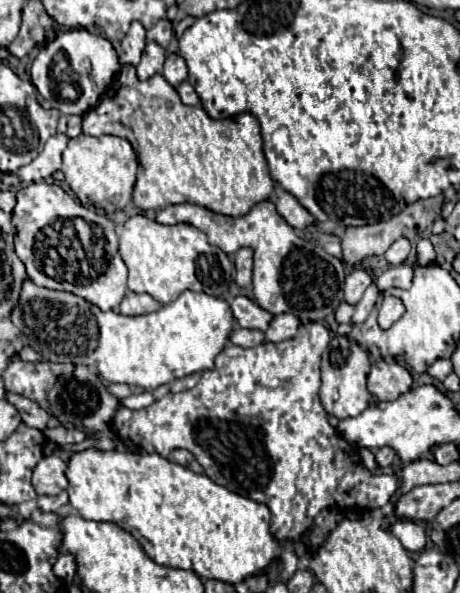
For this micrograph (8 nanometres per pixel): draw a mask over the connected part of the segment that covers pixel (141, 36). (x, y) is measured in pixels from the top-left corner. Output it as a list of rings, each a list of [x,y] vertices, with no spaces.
[[[134,21],[130,25],[130,31],[126,33],[126,37],[122,39],[122,53],[120,53],[122,65],[126,65],[126,63],[138,65],[144,45],[146,45],[146,29],[140,21]]]

